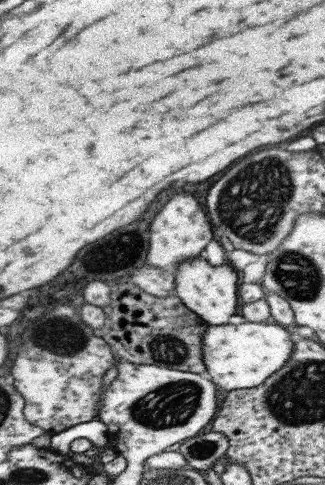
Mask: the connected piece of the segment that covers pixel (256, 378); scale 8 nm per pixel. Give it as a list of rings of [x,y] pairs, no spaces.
[[[251,323],[207,326],[202,334],[200,360],[211,382],[221,390],[253,388],[273,374],[290,357],[292,342],[285,328],[277,324]]]

